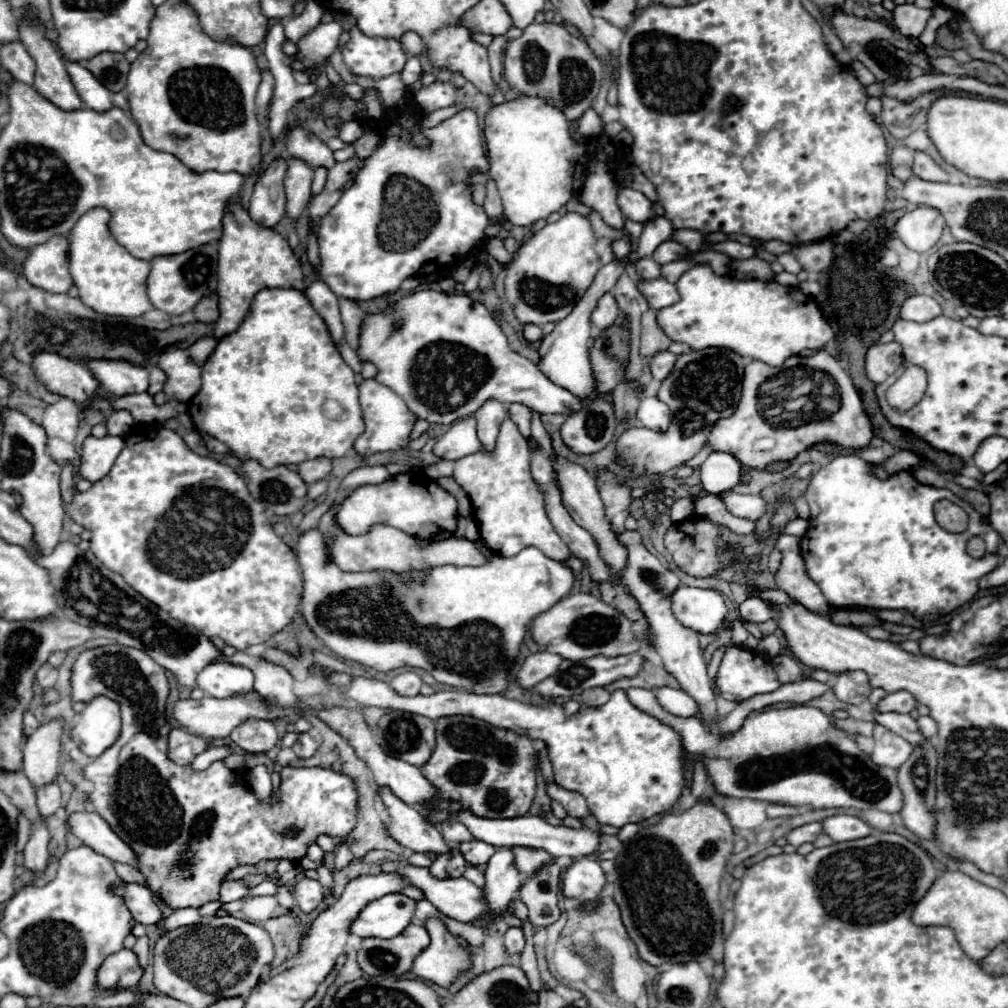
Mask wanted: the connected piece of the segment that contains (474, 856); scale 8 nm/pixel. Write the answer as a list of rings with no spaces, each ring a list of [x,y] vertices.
[[[470,840],[460,844],[460,852],[470,866],[484,866],[496,854],[496,848],[480,840]]]

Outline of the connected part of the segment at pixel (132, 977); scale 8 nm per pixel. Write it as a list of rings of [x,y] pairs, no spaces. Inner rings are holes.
[[[122,948],[116,956],[104,960],[98,972],[98,984],[102,988],[130,988],[140,982],[144,968],[138,964],[134,950]]]

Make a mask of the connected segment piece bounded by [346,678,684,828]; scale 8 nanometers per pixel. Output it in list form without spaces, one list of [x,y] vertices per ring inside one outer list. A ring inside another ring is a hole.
[[[356,678],[354,684],[348,686],[346,696],[358,704],[404,710],[432,720],[454,714],[472,716],[494,728],[542,740],[550,750],[554,780],[566,790],[580,792],[600,824],[620,828],[630,822],[640,822],[668,812],[680,798],[684,782],[682,736],[662,720],[638,710],[624,690],[614,690],[606,704],[598,708],[582,708],[574,716],[566,716],[562,706],[556,704],[530,706],[500,694],[490,696],[466,690],[442,690],[432,696],[418,694],[406,698],[396,696],[386,682],[374,678]]]

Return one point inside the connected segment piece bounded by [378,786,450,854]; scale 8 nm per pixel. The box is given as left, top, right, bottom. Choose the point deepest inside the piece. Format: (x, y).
(409, 826)

